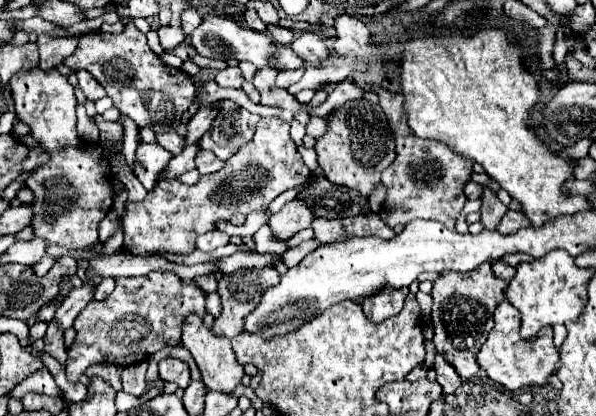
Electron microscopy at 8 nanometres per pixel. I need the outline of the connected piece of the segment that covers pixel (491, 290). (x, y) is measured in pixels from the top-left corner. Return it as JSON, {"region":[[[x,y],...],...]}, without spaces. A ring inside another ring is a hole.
{"region":[[[481,264],[471,272],[443,272],[433,282],[433,342],[437,352],[457,370],[461,380],[473,380],[479,372],[477,352],[493,328],[493,310],[505,298],[507,280],[499,280],[491,264]]]}

